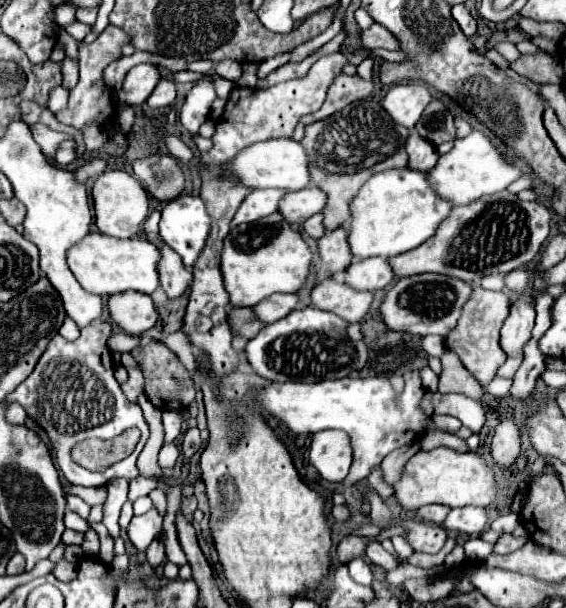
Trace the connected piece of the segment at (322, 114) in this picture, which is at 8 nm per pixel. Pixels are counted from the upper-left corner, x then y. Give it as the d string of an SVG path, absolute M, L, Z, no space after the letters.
M347 74L337 76L335 82L329 88L327 100L321 106L321 110L313 112L309 116L303 116L291 138L299 142L303 138L303 134L305 134L305 126L307 124L313 124L317 120L325 120L329 114L339 112L341 108L345 108L351 102L367 98L371 92L373 92L373 80L363 80L361 76L347 76Z

